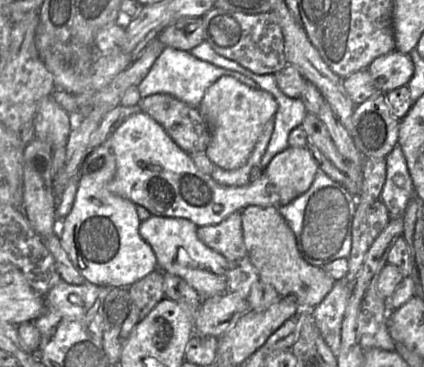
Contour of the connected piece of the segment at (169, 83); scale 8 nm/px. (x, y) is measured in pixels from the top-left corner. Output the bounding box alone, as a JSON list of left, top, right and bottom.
[139,47,259,108]

